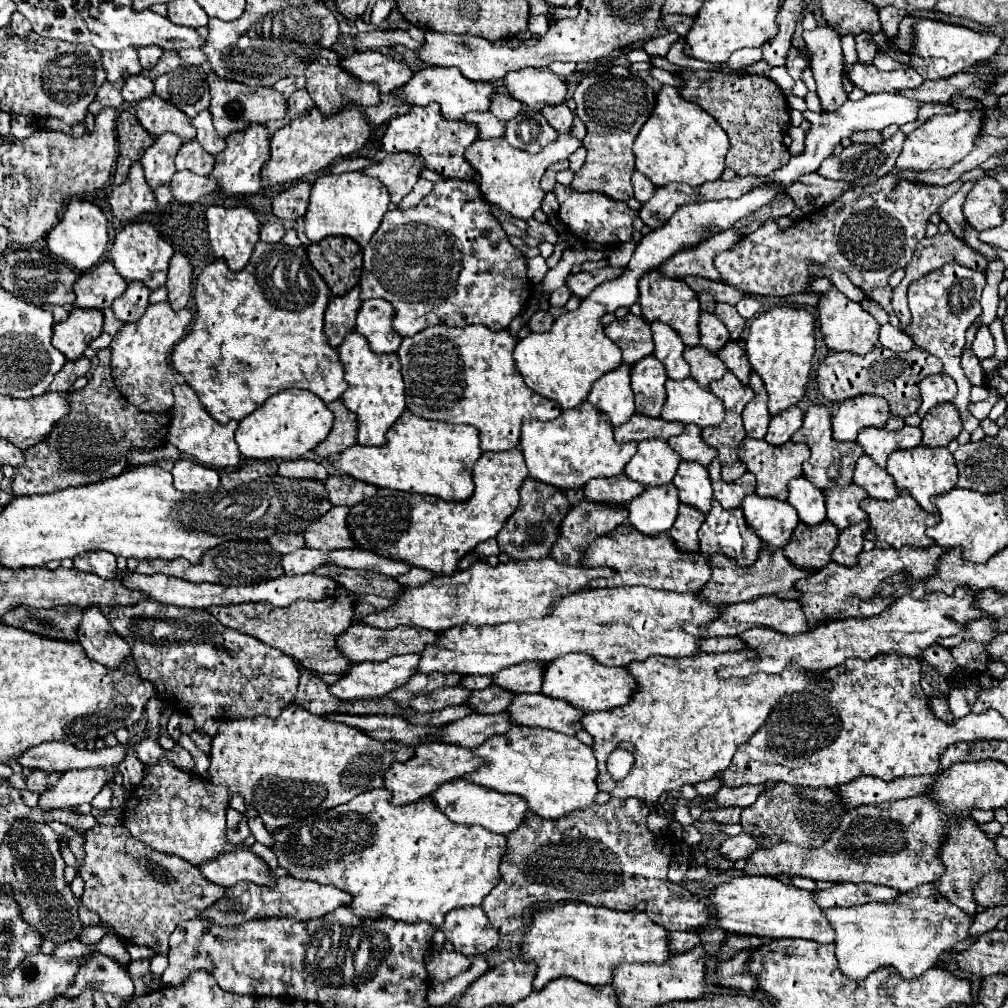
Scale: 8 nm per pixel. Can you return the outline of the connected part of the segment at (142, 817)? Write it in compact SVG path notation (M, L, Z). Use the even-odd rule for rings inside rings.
M166 756L160 764L146 768L142 784L128 796L124 808L124 826L130 834L154 850L182 856L198 866L206 860L218 858L228 846L226 840L226 808L230 804L230 790L220 784L210 784L194 772L178 770Z

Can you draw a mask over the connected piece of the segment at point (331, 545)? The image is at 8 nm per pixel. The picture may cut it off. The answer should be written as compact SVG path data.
M334 506L326 516L312 522L306 532L306 546L322 552L332 552L334 548L354 548L354 540L346 532L346 506Z

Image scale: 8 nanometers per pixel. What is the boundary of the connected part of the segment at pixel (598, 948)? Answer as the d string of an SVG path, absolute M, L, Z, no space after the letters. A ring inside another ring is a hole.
M570 902L536 912L522 942L522 958L538 964L534 990L542 990L558 976L568 976L590 986L604 986L612 982L614 968L620 962L664 964L672 954L666 948L666 936L668 930L654 924L646 912L616 912Z

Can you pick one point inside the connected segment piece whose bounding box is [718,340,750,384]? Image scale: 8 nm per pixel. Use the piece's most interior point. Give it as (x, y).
(733, 355)

